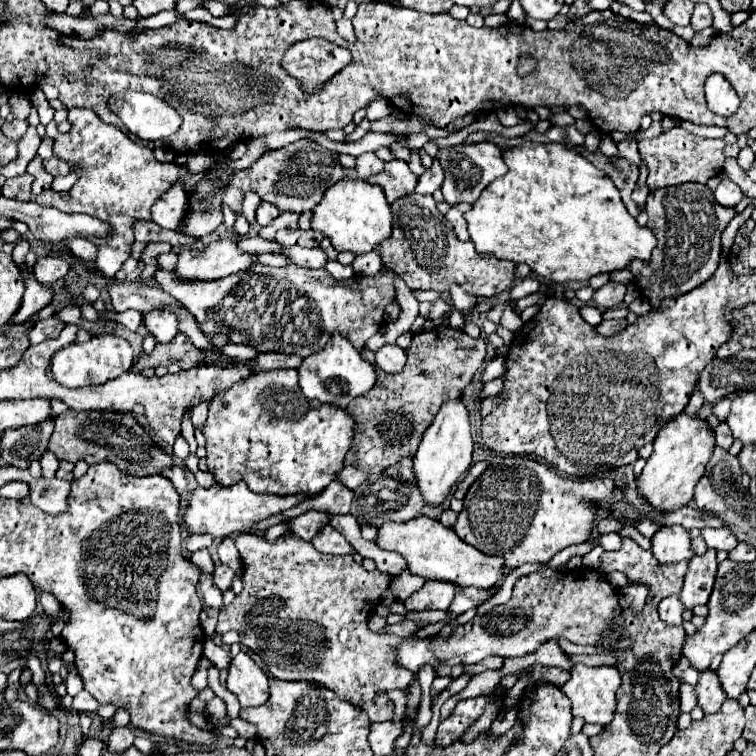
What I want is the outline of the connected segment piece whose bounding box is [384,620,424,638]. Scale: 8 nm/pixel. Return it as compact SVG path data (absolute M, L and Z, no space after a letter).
M404 620L404 622L400 622L400 624L386 626L386 628L384 628L384 632L388 632L388 634L398 634L398 636L402 636L402 638L410 638L410 634L418 632L420 628L424 628L424 626L420 626L420 622Z

